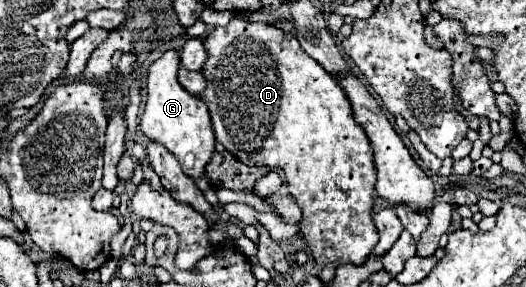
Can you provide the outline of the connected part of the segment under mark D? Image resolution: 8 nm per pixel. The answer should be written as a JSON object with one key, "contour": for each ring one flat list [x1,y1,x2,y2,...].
{"contour":[[238,16,226,27,212,29,204,39,204,49,208,59,202,75,206,75,208,83,198,97,210,109,216,141,244,165,278,167,286,173,288,195,302,209,300,237,318,265,364,265,378,243,378,231,372,221,376,173,366,133,354,121,350,101,338,81,306,55,292,33,266,23,246,23]]}

